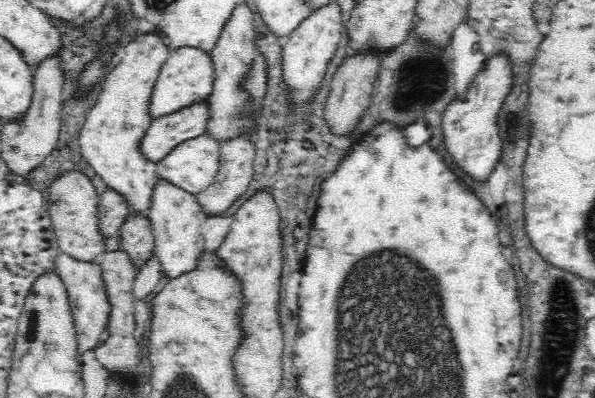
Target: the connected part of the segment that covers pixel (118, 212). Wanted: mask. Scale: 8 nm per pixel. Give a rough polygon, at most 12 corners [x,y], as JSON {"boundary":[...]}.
{"boundary":[[109,188],[98,195],[98,234],[119,236],[132,214]]}

